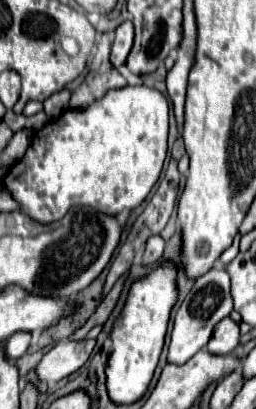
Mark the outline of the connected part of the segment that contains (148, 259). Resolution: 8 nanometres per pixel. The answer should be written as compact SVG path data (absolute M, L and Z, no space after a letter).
M151 236L147 240L147 248L145 248L145 254L143 254L141 264L143 266L155 264L155 262L161 260L161 256L163 256L163 238L161 236Z

